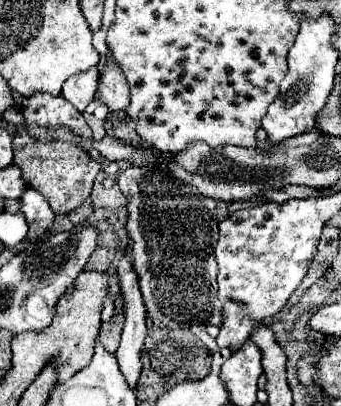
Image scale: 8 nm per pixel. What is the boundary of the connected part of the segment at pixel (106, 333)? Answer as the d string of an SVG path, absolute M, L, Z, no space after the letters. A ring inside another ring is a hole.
M117 295L117 299L115 299L115 315L111 317L109 323L101 325L101 333L99 333L99 341L103 343L103 347L109 353L115 353L117 347L119 347L121 327L123 327L123 303L121 303L121 295Z

